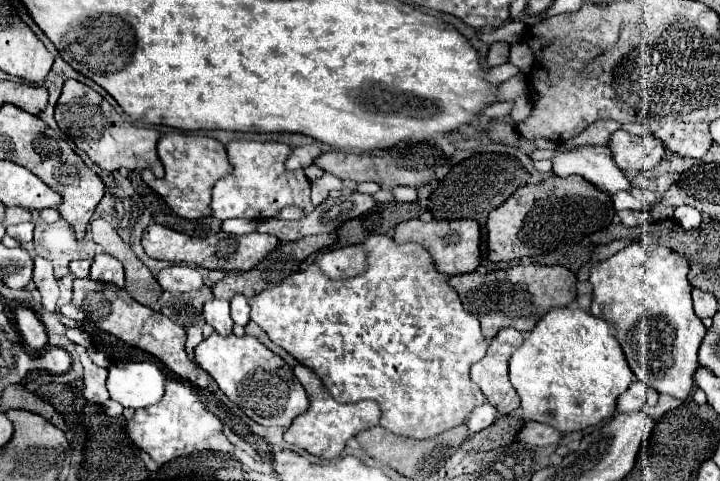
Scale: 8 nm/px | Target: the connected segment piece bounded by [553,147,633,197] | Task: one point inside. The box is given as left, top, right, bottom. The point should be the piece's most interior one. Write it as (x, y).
(595, 164)

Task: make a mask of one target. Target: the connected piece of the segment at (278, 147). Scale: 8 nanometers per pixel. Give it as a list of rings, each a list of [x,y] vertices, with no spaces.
[[[231,141],[227,143],[227,155],[233,163],[233,173],[219,179],[213,189],[213,215],[225,219],[267,219],[277,215],[285,205],[303,207],[307,213],[313,211],[309,203],[311,183],[303,171],[285,171],[285,159],[291,149],[283,143],[259,143],[259,141]]]

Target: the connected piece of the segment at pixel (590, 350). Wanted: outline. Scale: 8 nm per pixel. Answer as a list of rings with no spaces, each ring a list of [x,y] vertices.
[[[555,307],[527,333],[525,341],[509,359],[511,385],[521,397],[521,417],[527,421],[539,421],[555,427],[561,433],[571,433],[597,425],[603,419],[609,419],[615,413],[617,397],[633,381],[633,371],[627,365],[621,343],[615,337],[615,325],[595,317],[593,313],[579,307]]]

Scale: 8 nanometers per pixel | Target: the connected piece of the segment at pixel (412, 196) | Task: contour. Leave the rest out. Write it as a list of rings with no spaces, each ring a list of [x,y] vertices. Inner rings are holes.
[[[393,187],[395,201],[417,201],[417,189],[413,187]]]

